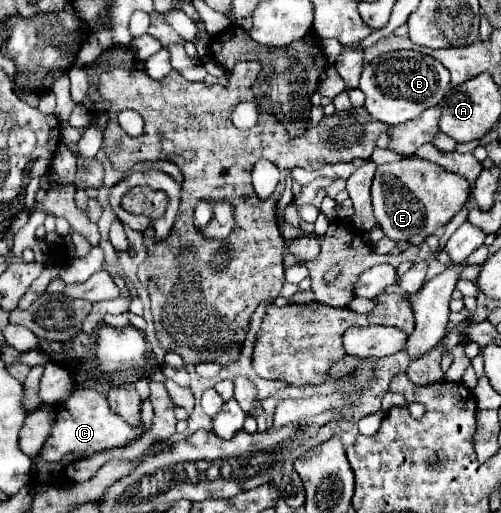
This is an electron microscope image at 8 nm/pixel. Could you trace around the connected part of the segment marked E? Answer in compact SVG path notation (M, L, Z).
M410 157L386 167L378 167L372 183L374 215L392 241L404 241L412 245L424 243L436 229L444 227L468 201L470 183L464 177L442 169L438 163Z

